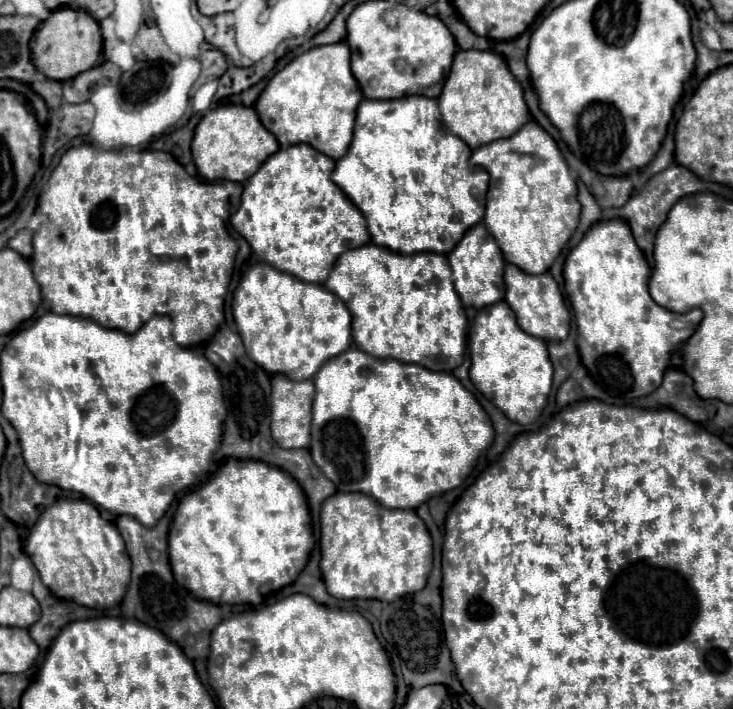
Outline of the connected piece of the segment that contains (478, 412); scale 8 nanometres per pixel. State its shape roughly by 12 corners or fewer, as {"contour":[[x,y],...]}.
{"contour":[[357,348],[313,376],[311,456],[415,510],[493,426],[449,372]]}

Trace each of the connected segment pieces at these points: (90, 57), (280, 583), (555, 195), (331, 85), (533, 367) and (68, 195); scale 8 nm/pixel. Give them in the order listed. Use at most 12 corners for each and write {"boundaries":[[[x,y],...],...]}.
{"boundaries":[[[59,8],[31,40],[33,64],[71,80],[101,62],[89,12]],[[229,458],[169,530],[175,582],[261,604],[315,544],[287,472]],[[531,120],[475,148],[483,222],[505,260],[547,272],[581,216],[555,140]],[[345,42],[279,70],[255,110],[281,148],[337,160],[361,88]],[[507,302],[469,330],[471,382],[531,424],[553,380],[543,340]],[[69,148],[31,268],[57,314],[223,322],[223,184]]]}

